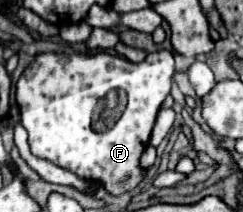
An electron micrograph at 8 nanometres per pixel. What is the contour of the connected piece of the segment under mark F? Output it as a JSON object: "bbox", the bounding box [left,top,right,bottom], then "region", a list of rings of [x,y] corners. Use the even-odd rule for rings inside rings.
{"bbox":[16,51,174,195],"region":[[[154,51],[148,53],[142,63],[130,63],[122,57],[108,55],[107,52],[96,54],[72,53],[40,53],[34,59],[34,65],[18,79],[16,85],[16,101],[20,105],[20,121],[28,131],[28,143],[36,157],[42,157],[62,169],[76,173],[84,181],[94,181],[110,195],[122,195],[138,187],[138,183],[146,177],[146,169],[140,167],[140,157],[148,145],[156,113],[170,93],[174,75],[174,59],[170,51]],[[112,89],[126,91],[128,105],[122,117],[114,123],[114,127],[106,131],[96,131],[92,127],[92,113],[96,103]]]}

